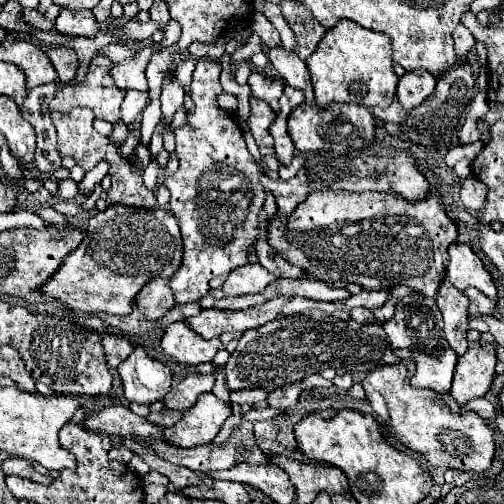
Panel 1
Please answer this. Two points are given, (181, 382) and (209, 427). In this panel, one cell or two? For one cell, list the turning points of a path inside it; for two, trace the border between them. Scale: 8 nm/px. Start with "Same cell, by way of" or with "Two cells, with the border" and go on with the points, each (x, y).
Two cells, with the border (179, 415), (192, 409), (198, 398), (203, 396), (203, 393), (212, 393)

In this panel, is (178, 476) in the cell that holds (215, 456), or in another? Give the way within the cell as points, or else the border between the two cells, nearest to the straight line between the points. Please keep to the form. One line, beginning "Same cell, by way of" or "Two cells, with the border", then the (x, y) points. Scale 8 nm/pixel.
Two cells, with the border (148, 446), (161, 459), (196, 472), (208, 473)

